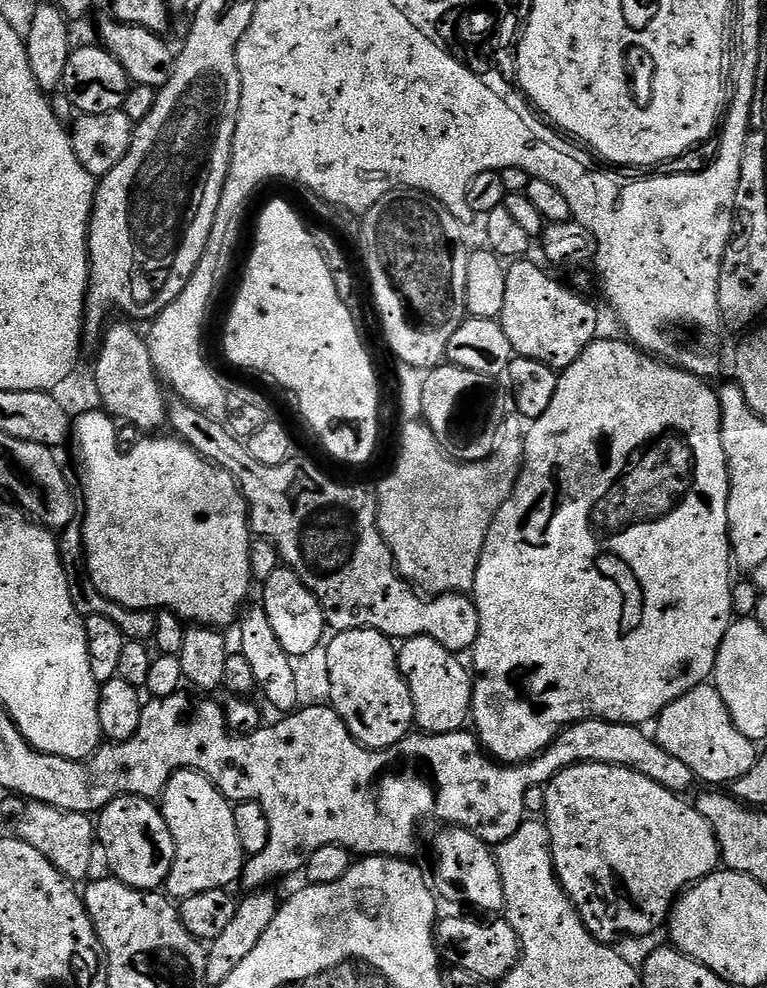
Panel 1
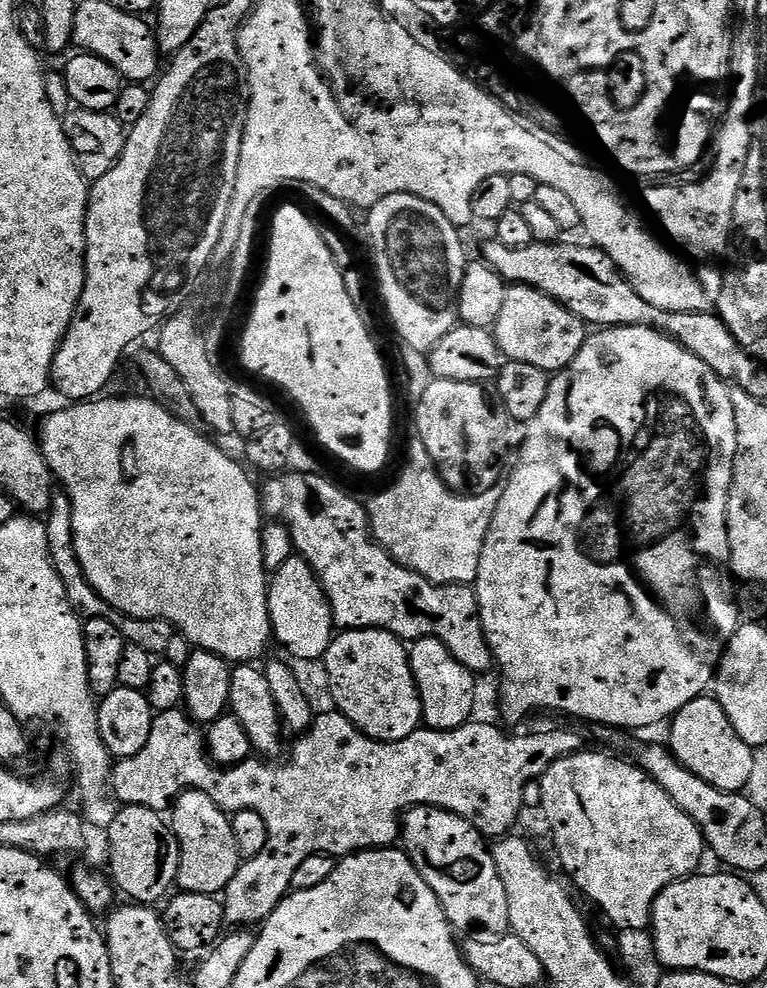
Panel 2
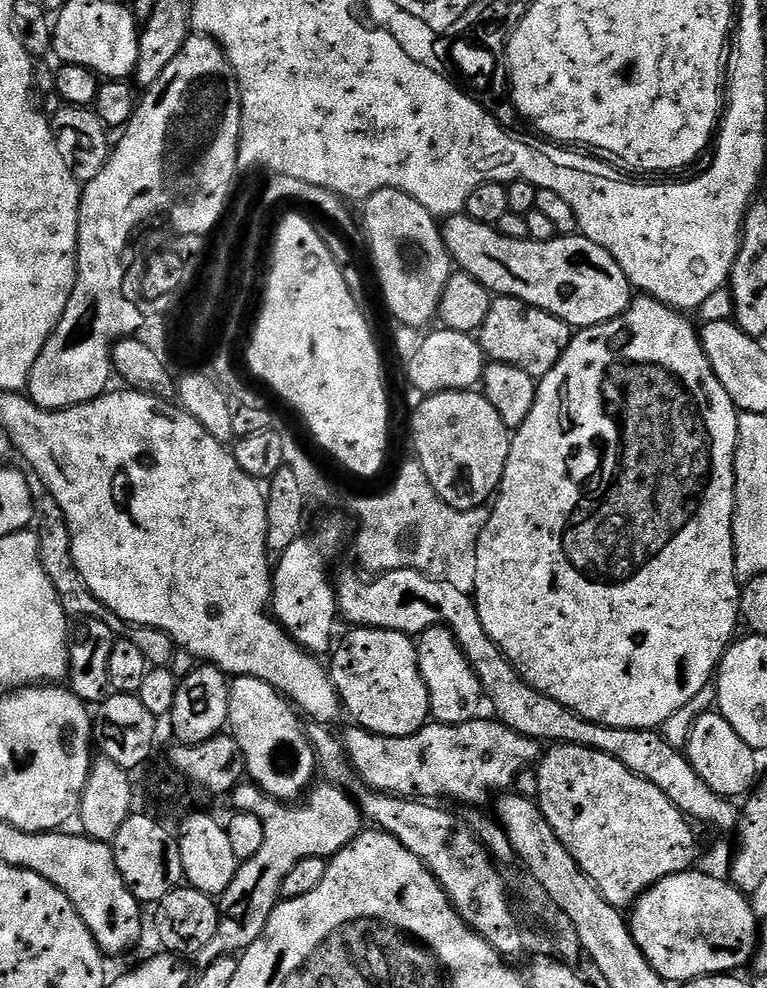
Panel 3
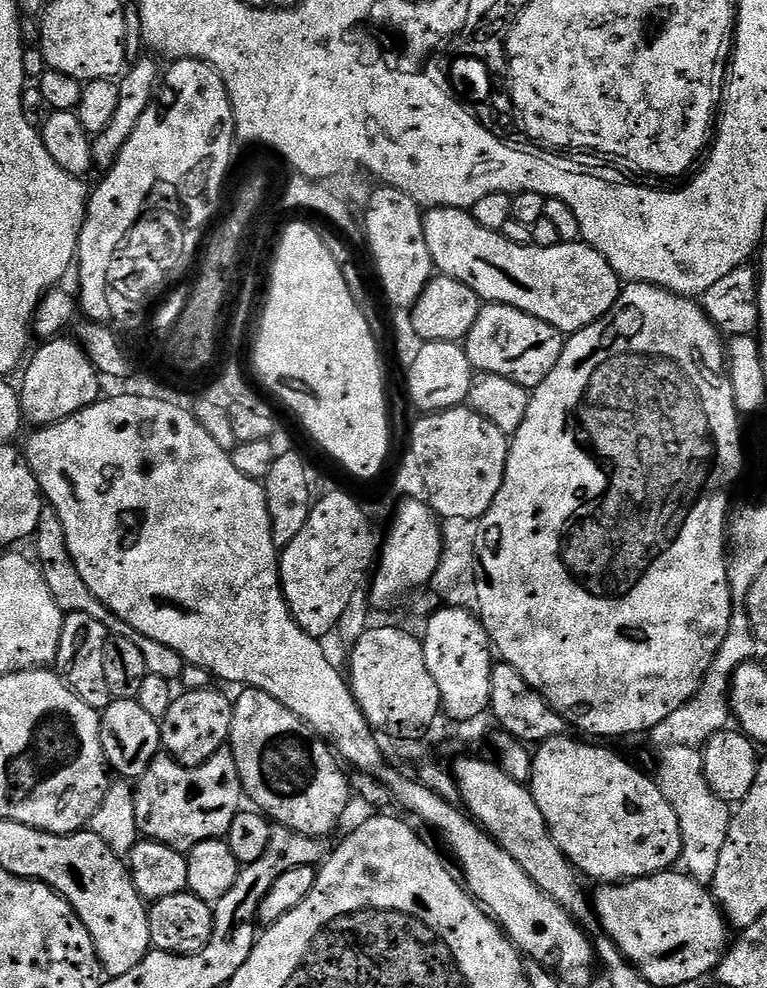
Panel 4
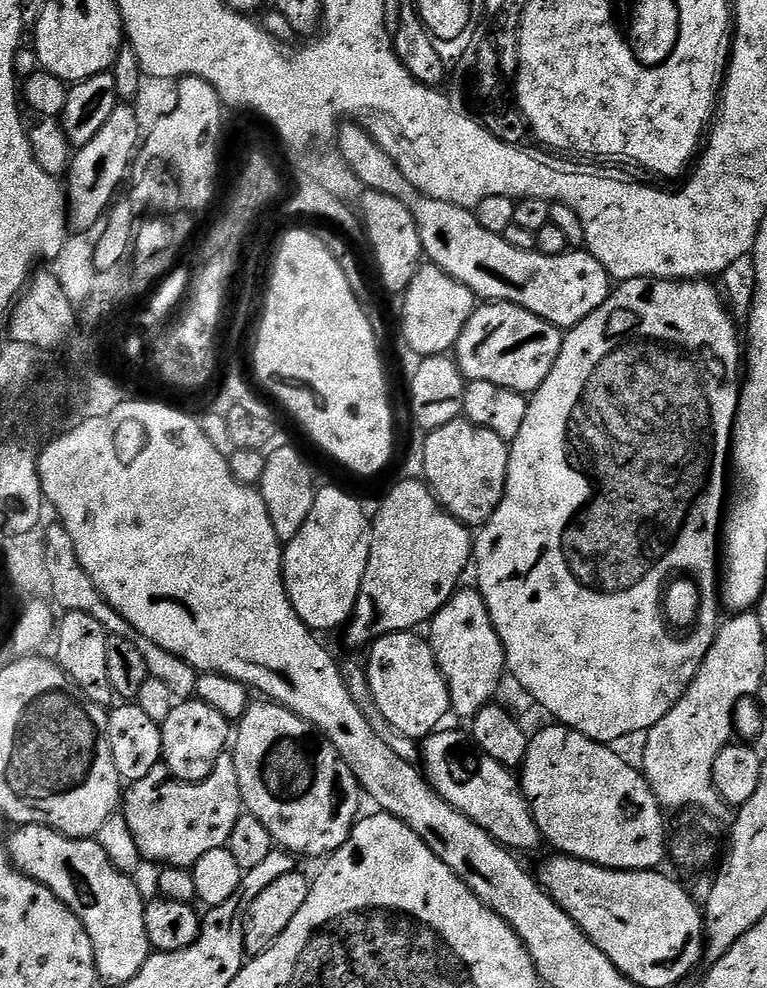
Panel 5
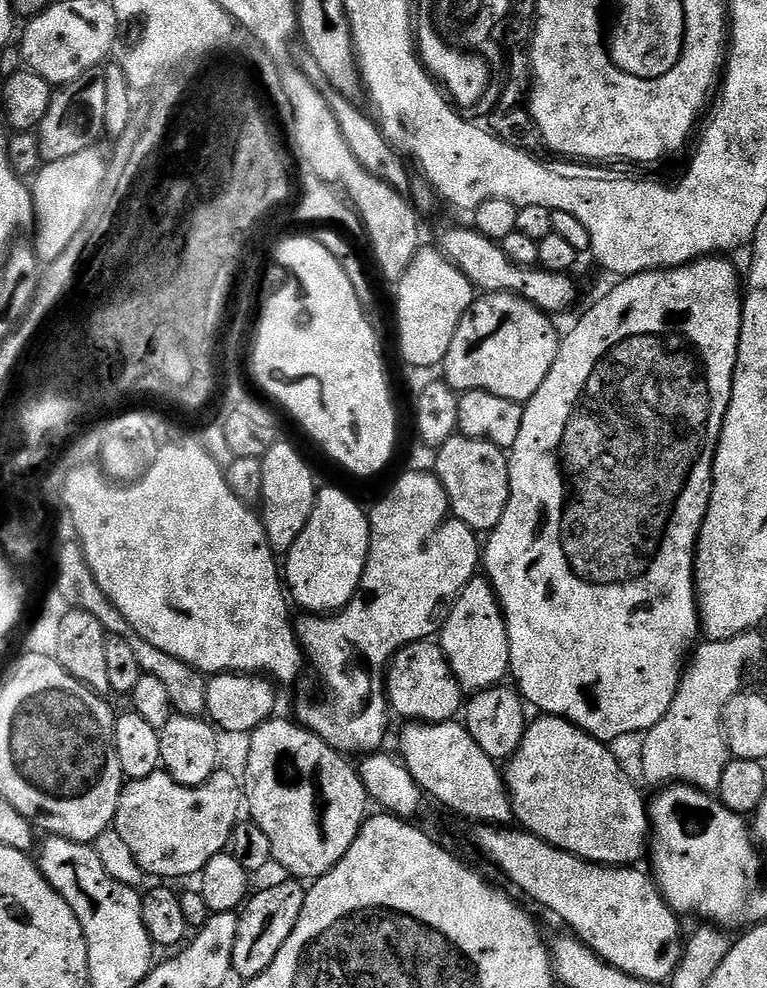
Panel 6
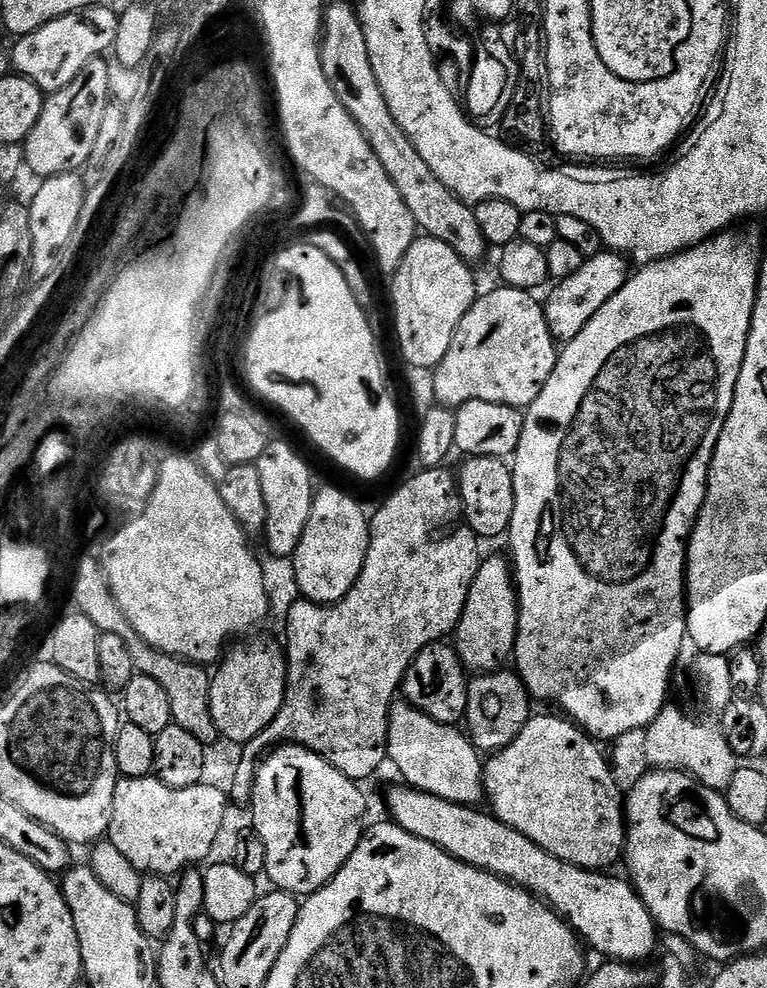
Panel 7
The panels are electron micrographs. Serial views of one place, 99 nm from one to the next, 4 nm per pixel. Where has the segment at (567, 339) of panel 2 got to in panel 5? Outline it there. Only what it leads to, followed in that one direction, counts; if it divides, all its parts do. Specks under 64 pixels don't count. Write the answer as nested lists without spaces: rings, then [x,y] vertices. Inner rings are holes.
[[[484,302],[472,313],[454,349],[465,381],[494,382],[506,390],[531,394],[546,382],[564,345],[561,329],[524,309],[505,302]]]

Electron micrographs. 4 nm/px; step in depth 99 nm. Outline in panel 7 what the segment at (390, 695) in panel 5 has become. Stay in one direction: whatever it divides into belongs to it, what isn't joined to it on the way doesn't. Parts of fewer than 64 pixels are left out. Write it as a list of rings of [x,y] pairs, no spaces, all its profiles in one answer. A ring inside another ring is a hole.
[[[448,642],[427,644],[406,670],[402,696],[413,708],[443,724],[459,725],[467,714],[469,673],[455,647]]]

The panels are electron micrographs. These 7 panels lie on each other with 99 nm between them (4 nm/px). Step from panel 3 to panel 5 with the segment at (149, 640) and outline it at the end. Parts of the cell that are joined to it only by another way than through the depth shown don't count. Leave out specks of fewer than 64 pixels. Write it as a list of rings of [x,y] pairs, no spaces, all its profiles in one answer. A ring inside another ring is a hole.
[[[57,522],[48,526],[46,551],[53,590],[50,600],[57,609],[60,607],[60,610],[64,612],[90,614],[90,618],[102,622],[102,626],[109,634],[134,642],[134,646],[138,646],[138,650],[141,651],[142,658],[146,658],[148,675],[158,678],[158,682],[165,683],[177,698],[192,698],[197,695],[198,673],[196,668],[187,664],[182,658],[162,650],[162,646],[150,642],[150,638],[138,634],[138,630],[134,630],[134,626],[130,626],[130,622],[126,622],[126,618],[122,618],[122,614],[118,614],[118,610],[114,610],[114,606],[110,606],[110,602],[106,602],[106,598],[102,598],[102,594],[96,589],[94,582],[90,582],[90,574],[86,574],[86,570],[82,570],[82,562],[78,562],[78,550],[74,550],[74,542],[70,539],[70,534],[64,529],[63,524]]]

